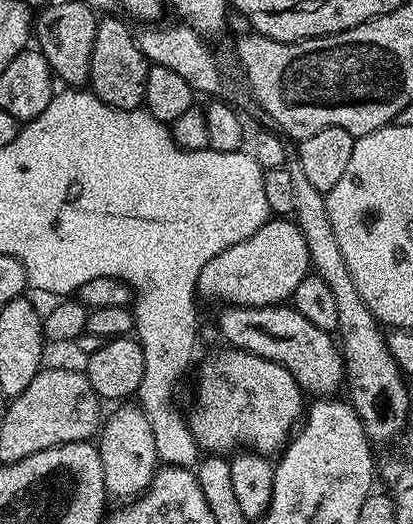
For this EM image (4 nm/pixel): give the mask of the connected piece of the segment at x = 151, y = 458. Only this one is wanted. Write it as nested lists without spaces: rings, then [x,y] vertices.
[[[131,402],[120,403],[116,408],[119,409],[108,420],[106,417],[102,421],[97,447],[108,493],[114,499],[116,496],[119,502],[131,502],[146,492],[161,461],[153,442],[153,426],[149,426],[149,418],[143,409]]]

